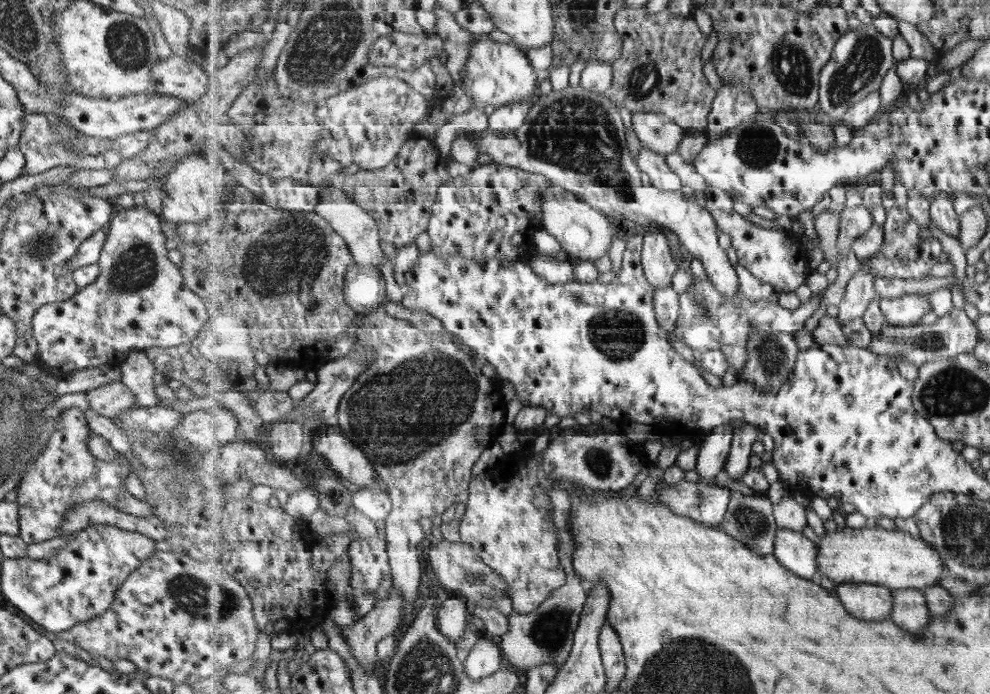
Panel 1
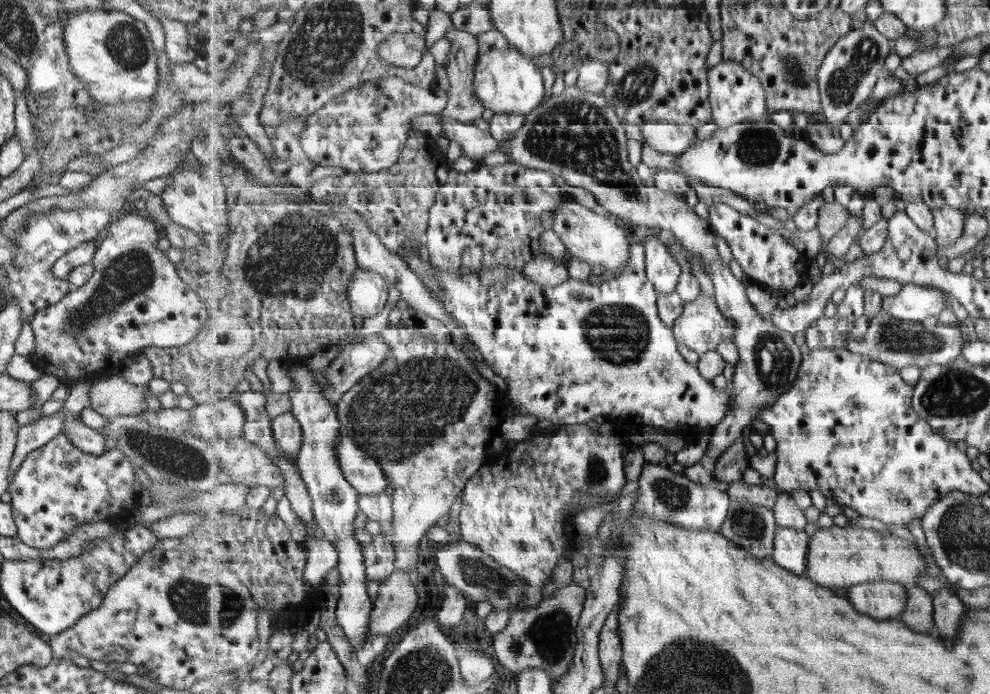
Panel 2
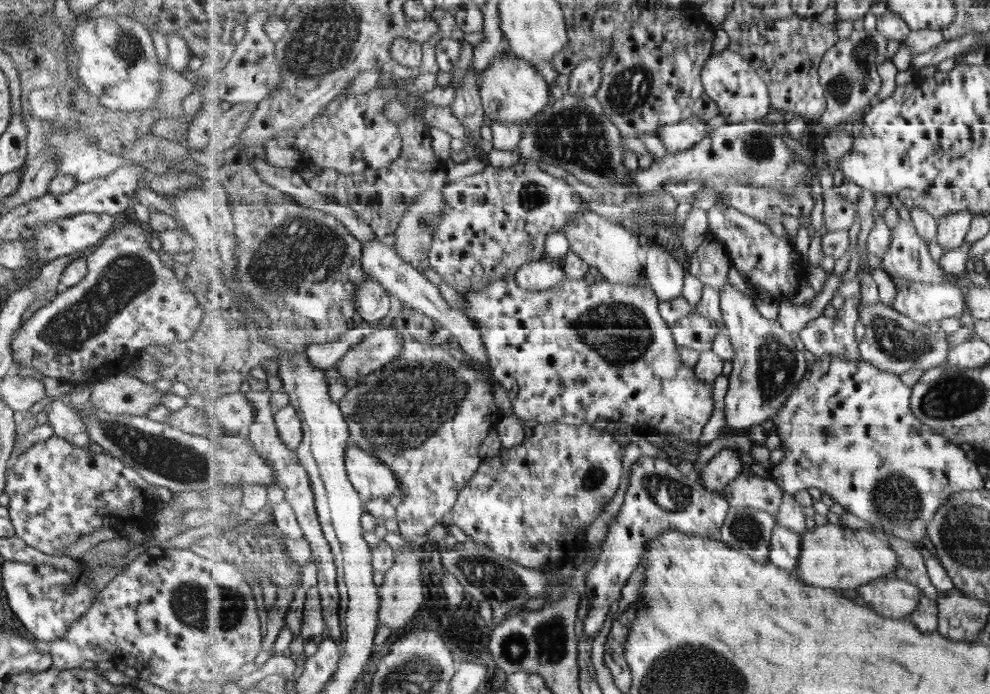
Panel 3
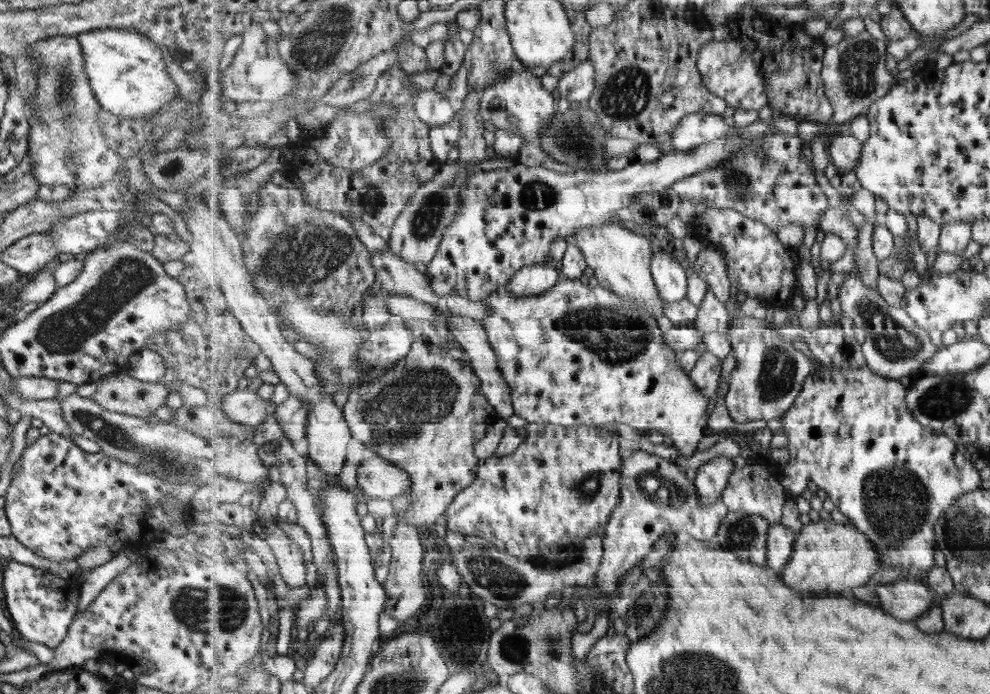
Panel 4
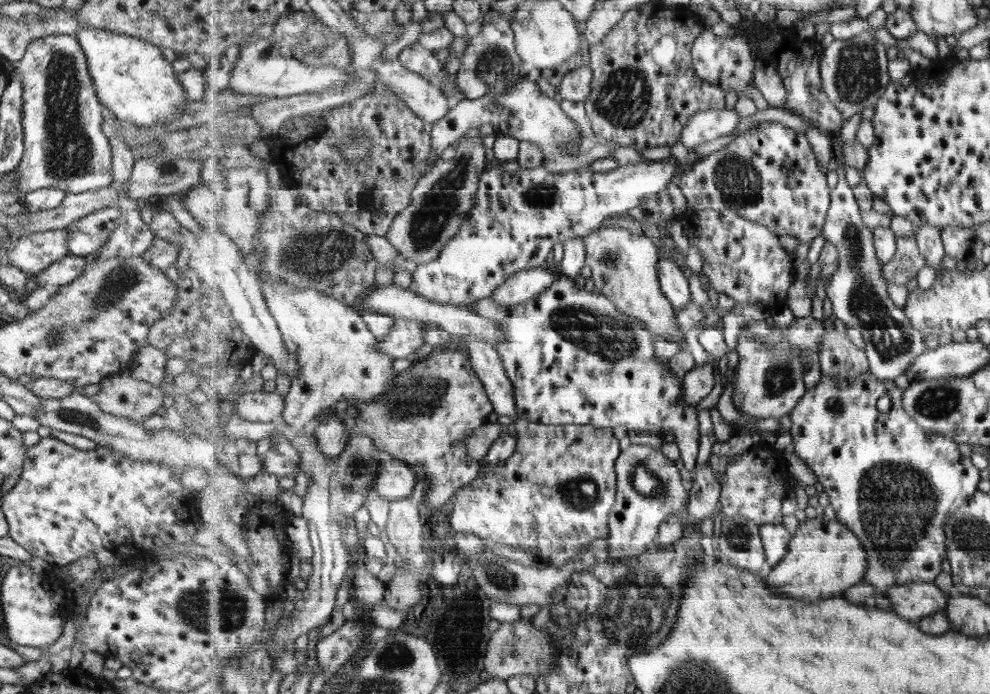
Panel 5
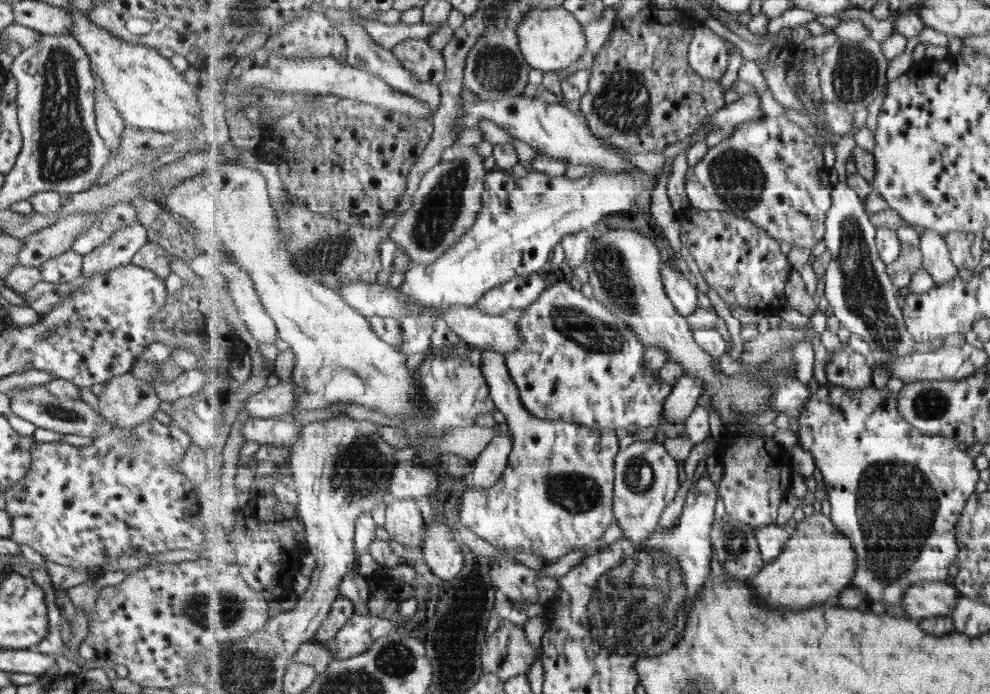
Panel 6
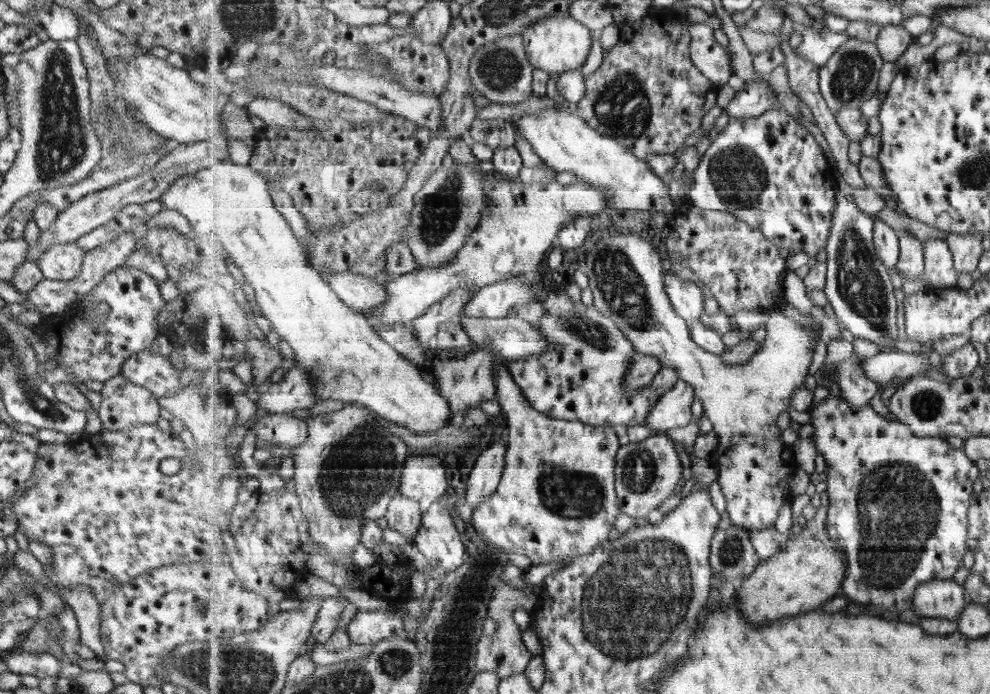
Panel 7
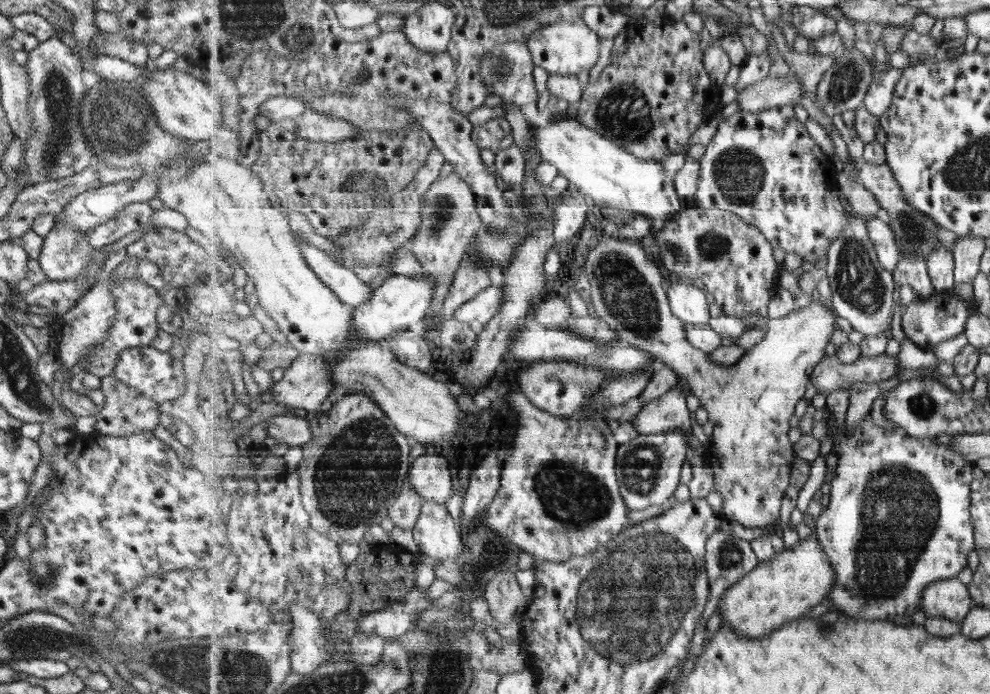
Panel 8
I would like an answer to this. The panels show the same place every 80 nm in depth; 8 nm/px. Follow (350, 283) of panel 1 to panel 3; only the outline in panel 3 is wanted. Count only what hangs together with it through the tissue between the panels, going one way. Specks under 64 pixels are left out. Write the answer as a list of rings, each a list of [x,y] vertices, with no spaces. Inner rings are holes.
[[[367,274],[365,283],[356,291],[356,312],[365,322],[378,326],[391,310],[389,294],[380,281],[376,282]]]

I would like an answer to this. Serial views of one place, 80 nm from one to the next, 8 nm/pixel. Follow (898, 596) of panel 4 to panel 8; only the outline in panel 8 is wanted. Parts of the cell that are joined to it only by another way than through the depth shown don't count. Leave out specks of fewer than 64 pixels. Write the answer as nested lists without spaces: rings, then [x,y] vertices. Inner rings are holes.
[[[957,577],[930,584],[922,596],[922,611],[927,617],[944,618],[960,624],[974,606],[968,584],[963,584]]]

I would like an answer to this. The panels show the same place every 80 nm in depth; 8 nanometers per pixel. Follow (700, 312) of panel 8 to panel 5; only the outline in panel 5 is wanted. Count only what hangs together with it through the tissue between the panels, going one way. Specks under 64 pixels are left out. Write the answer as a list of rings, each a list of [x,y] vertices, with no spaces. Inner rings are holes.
[[[661,259],[657,268],[660,270],[661,290],[674,309],[687,307],[692,302],[692,292],[689,292],[689,272],[681,261]]]

